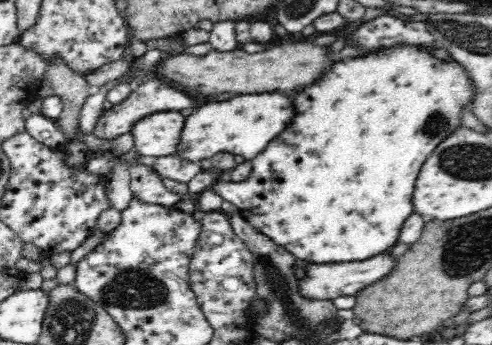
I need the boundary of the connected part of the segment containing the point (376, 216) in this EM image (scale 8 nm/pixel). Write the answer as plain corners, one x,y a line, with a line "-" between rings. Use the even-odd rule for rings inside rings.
416,44
380,46
371,52
366,52
366,55
338,61
330,69
326,69
314,83
303,87
302,91
292,99
294,115
289,125
268,143
264,151
251,160
252,171
245,180
225,182
217,178
213,184
209,185
209,189
220,200
230,201
236,205
240,211
239,214
246,218
246,221
250,222
254,228
262,234
270,236
279,246
286,248
298,259
304,259
308,264
360,261
360,259
380,255
396,243
404,219
414,213
410,197
412,197
412,187
414,187
414,181
418,177
422,163
430,157
430,153
434,152
434,149
442,141
449,139
450,135
454,135
454,131
463,127
462,113
472,110
474,93
476,93
476,86
474,86
474,80
470,78
466,68
452,56
443,60
434,56
430,46

